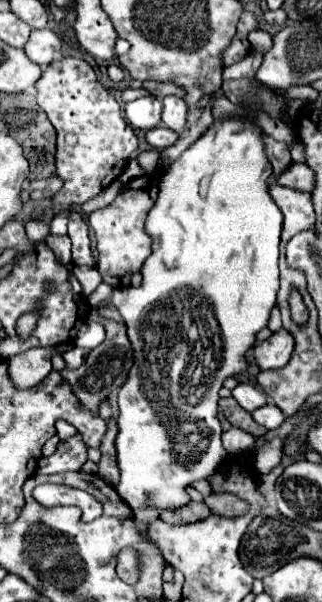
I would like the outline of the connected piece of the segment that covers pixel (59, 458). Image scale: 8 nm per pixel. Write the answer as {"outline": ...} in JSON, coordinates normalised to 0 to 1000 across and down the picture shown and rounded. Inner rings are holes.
{"outline":[[[245,724],[214,728],[183,738],[177,751],[152,761],[127,761],[115,767],[115,787],[189,787],[189,784],[233,784],[252,781],[258,767],[270,764],[270,744]]]}

